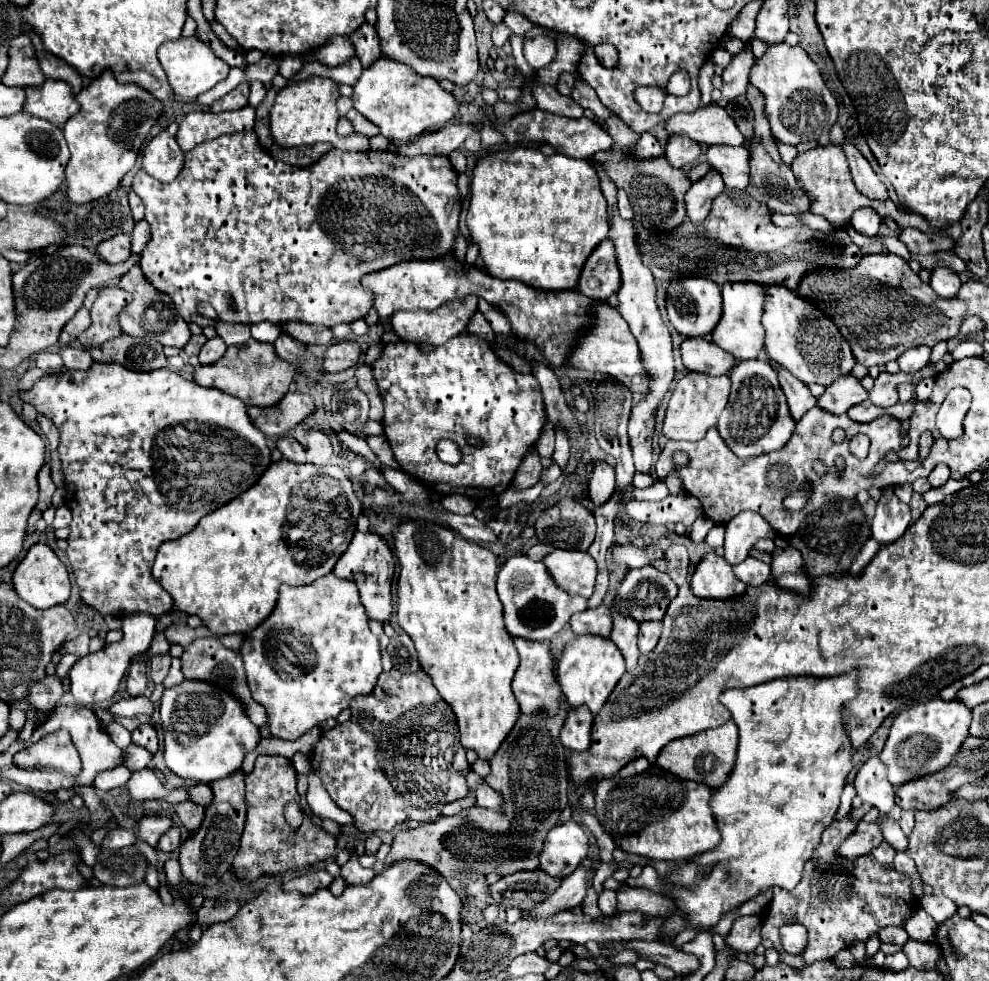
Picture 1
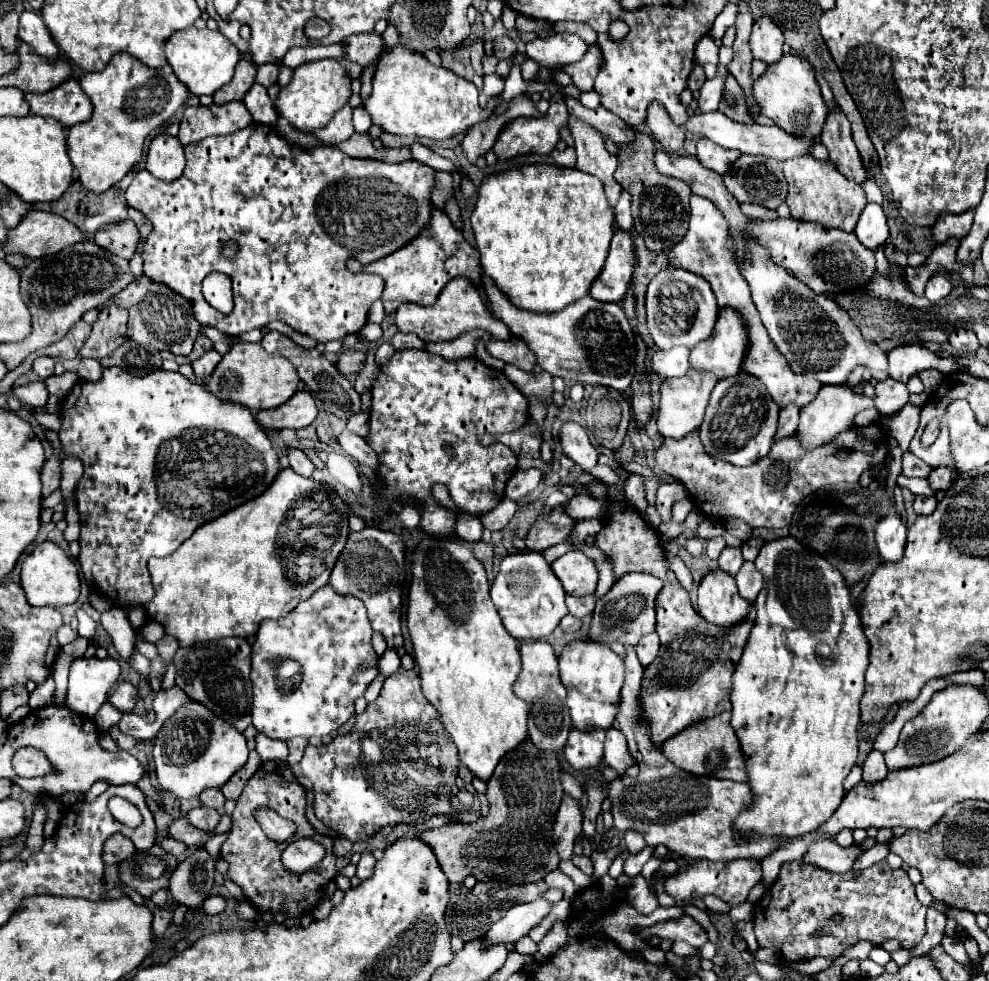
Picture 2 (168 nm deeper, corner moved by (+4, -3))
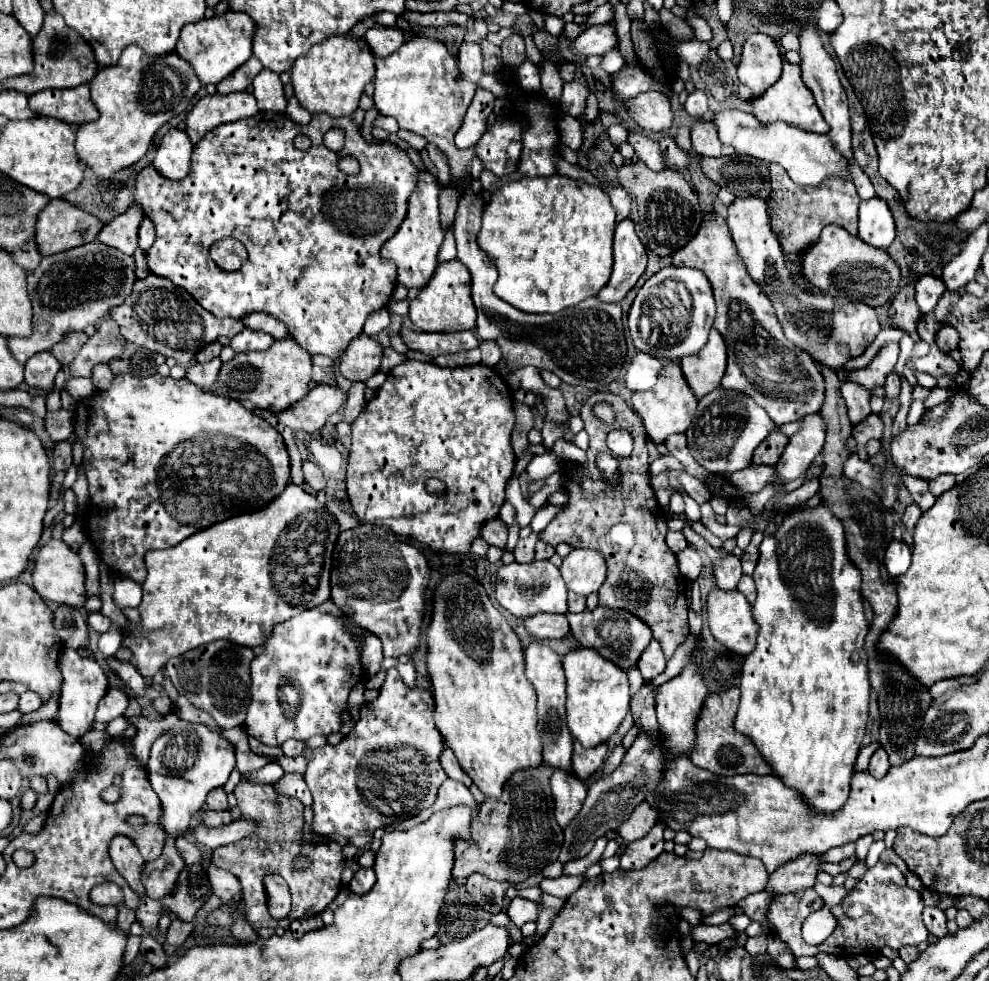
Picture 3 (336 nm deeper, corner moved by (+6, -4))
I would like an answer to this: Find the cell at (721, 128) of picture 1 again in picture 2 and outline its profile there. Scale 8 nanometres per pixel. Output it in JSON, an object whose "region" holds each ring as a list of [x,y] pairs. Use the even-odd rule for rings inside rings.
{"region":[[[713,111],[713,113],[695,113],[689,117],[689,121],[685,123],[685,127],[695,133],[701,135],[705,139],[715,141],[717,145],[721,145],[723,149],[737,149],[739,153],[751,153],[751,155],[765,155],[765,157],[773,157],[777,161],[785,161],[785,159],[793,159],[797,155],[807,155],[809,147],[811,147],[811,139],[803,139],[803,137],[793,137],[789,133],[785,133],[783,129],[779,129],[777,125],[773,127],[763,127],[757,123],[735,123],[731,121],[727,115]]]}

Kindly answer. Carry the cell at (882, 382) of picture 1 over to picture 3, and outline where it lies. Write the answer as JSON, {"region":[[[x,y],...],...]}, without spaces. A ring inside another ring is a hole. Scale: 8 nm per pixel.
{"region":[[[891,372],[887,376],[887,382],[885,382],[885,392],[887,392],[887,400],[895,400],[899,398],[899,390],[901,390],[901,378],[897,372]]]}

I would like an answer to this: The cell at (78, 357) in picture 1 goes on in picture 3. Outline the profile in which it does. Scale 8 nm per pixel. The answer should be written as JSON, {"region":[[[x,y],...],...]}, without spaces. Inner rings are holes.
{"region":[[[97,364],[95,368],[93,368],[93,384],[95,384],[95,388],[97,390],[105,390],[105,388],[109,388],[109,384],[111,384],[111,380],[113,380],[113,372],[111,372],[111,368],[109,368],[109,364]]]}

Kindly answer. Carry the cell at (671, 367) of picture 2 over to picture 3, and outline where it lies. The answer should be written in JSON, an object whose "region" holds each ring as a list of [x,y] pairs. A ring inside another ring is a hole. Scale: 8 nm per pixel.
{"region":[[[637,352],[627,368],[627,374],[625,374],[625,386],[631,390],[631,392],[637,392],[637,390],[649,390],[653,388],[653,384],[657,382],[657,372],[661,370],[661,360],[649,356],[649,354],[643,354],[643,352]]]}

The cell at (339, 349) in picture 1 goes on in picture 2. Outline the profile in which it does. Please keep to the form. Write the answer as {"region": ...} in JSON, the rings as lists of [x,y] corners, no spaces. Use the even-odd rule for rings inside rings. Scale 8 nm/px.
{"region":[[[347,349],[339,355],[335,367],[339,373],[343,375],[351,375],[351,373],[357,373],[365,363],[365,355],[361,351],[355,351],[355,349]]]}

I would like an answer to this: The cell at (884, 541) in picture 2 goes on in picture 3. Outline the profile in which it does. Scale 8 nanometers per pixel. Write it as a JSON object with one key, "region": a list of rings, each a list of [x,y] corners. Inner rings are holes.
{"region":[[[893,540],[889,544],[887,552],[885,552],[885,568],[887,568],[887,572],[893,578],[897,578],[897,576],[907,572],[909,564],[911,564],[911,550],[909,550],[909,546],[905,542]]]}

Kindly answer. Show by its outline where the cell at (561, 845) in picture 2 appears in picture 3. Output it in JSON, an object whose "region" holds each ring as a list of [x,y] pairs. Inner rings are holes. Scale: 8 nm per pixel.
{"region":[[[553,770],[551,792],[555,798],[557,822],[561,824],[561,828],[565,828],[581,810],[583,800],[587,796],[587,786],[573,772]]]}

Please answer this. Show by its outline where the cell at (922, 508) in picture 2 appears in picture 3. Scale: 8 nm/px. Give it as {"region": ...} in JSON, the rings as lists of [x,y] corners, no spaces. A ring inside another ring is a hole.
{"region":[[[911,504],[911,506],[907,506],[907,510],[903,512],[903,516],[901,516],[901,522],[903,522],[903,526],[905,528],[915,528],[915,524],[917,524],[917,520],[921,518],[921,508],[917,506],[917,504]]]}

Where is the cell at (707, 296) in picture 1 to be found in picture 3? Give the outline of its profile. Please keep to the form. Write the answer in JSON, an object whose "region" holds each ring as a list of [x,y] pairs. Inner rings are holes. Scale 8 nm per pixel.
{"region":[[[667,266],[653,274],[637,292],[627,314],[635,350],[665,360],[681,360],[697,354],[707,344],[713,320],[715,300],[707,276],[701,270],[677,266]]]}

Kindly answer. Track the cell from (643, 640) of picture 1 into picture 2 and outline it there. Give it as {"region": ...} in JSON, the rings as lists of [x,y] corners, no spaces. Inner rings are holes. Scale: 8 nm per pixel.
{"region":[[[653,631],[649,635],[643,635],[643,639],[639,639],[635,649],[637,649],[637,657],[639,657],[641,665],[643,667],[649,665],[657,657],[657,653],[659,653],[659,637],[657,637],[657,633]]]}

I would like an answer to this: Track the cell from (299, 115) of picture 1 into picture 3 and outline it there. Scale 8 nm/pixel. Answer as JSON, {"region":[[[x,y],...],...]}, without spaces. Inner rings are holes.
{"region":[[[349,34],[331,36],[329,40],[315,44],[305,56],[299,56],[291,68],[291,82],[295,88],[295,96],[311,114],[327,112],[329,116],[347,116],[353,114],[359,108],[359,98],[363,94],[363,88],[367,82],[375,78],[375,56],[373,50],[367,48],[363,38],[351,38]]]}

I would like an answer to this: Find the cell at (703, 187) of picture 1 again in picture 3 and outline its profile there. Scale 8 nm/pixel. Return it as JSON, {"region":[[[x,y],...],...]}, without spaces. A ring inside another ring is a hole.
{"region":[[[703,214],[697,236],[673,254],[673,264],[701,270],[713,286],[717,300],[715,330],[721,332],[727,346],[727,372],[721,380],[721,388],[747,394],[761,404],[779,426],[819,412],[825,398],[825,382],[817,362],[801,348],[785,346],[785,334],[773,304],[749,276],[743,260],[737,256],[727,222],[719,214]]]}

